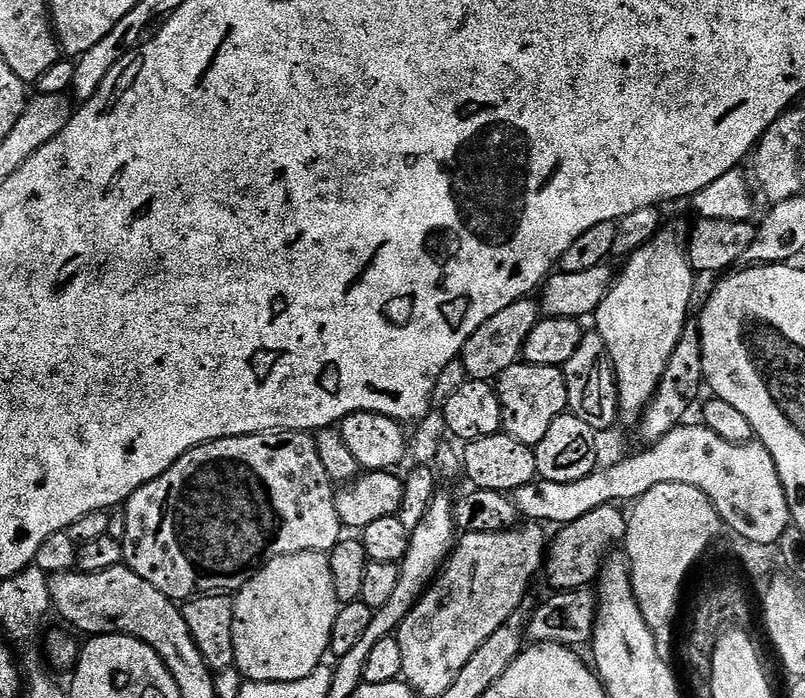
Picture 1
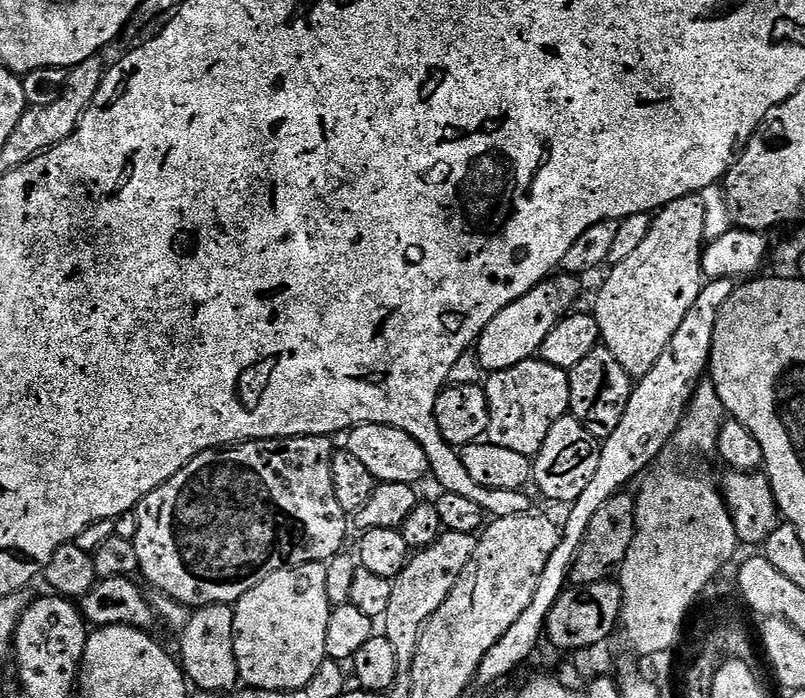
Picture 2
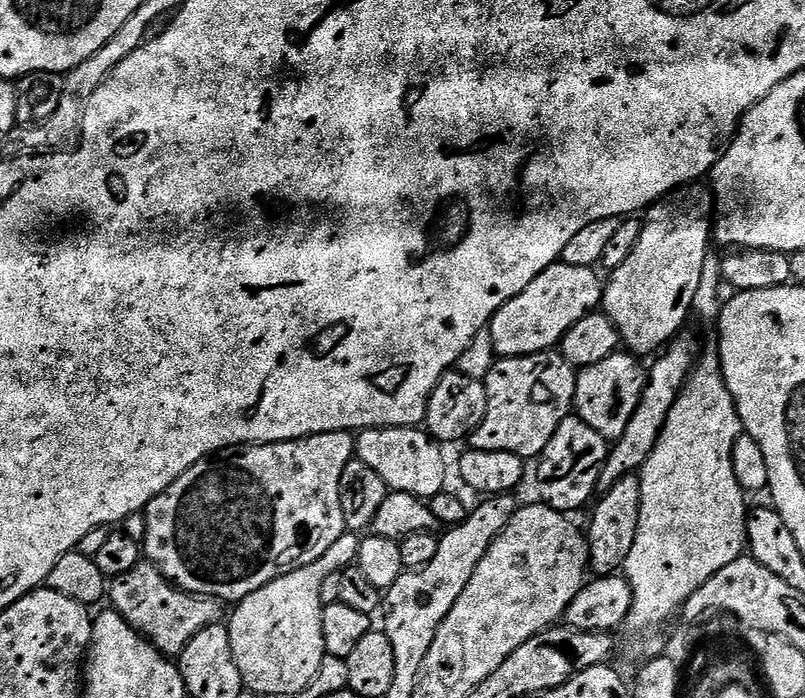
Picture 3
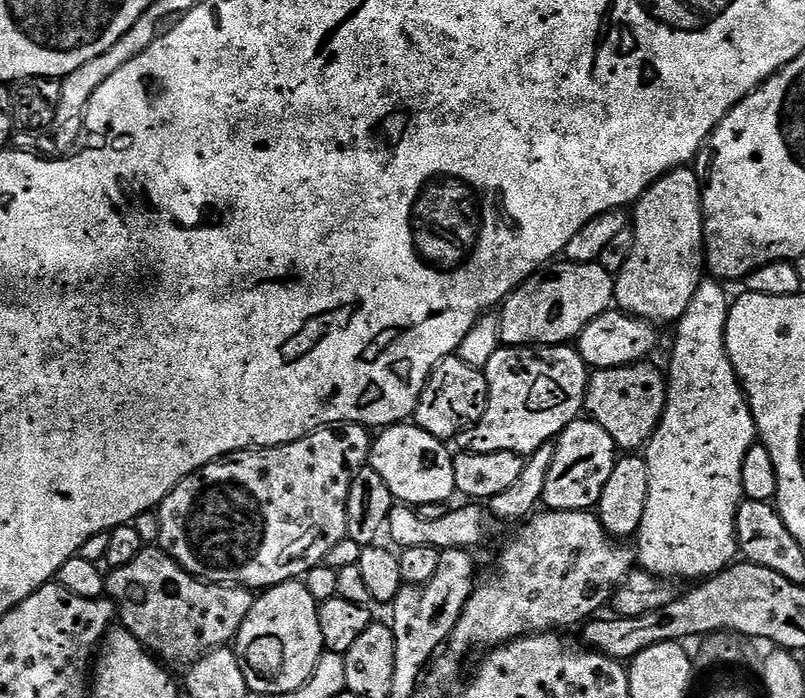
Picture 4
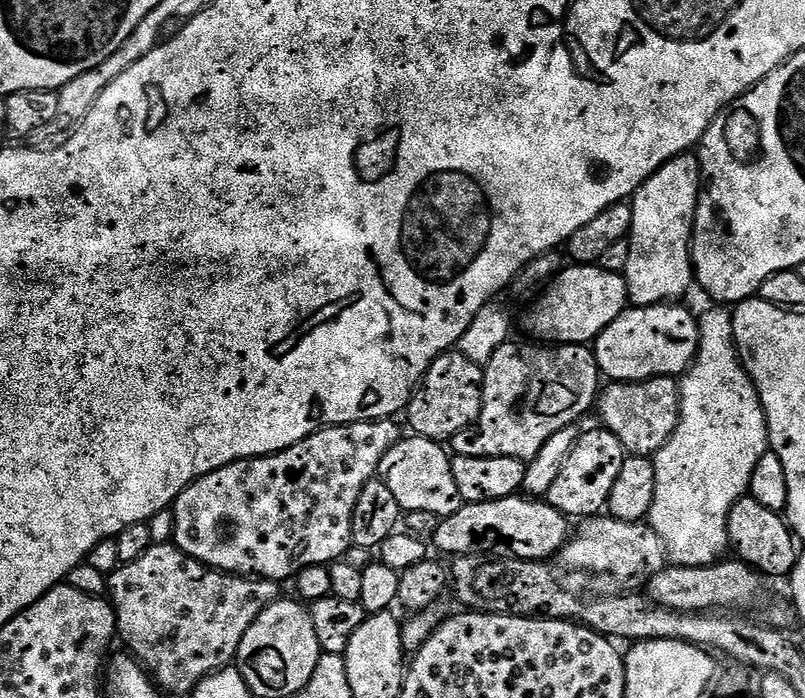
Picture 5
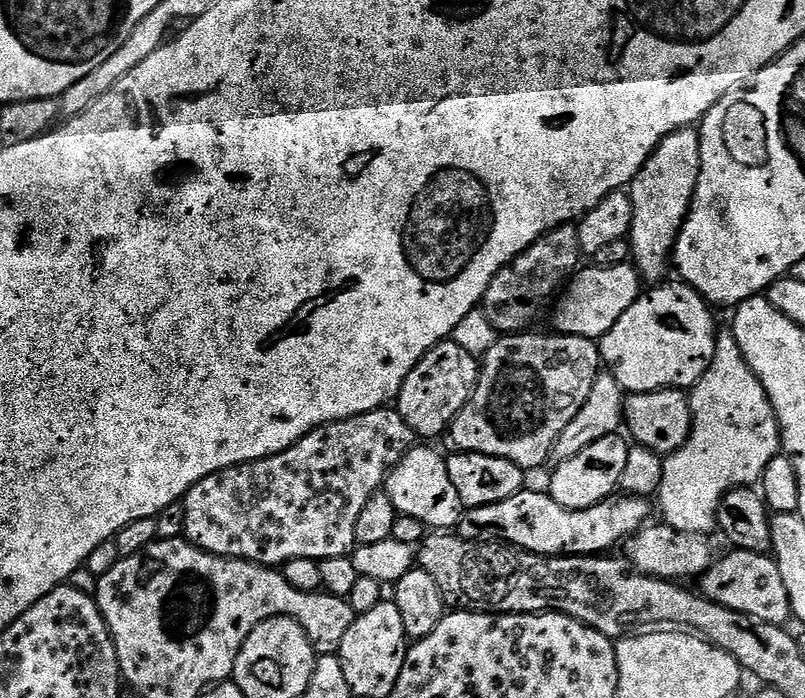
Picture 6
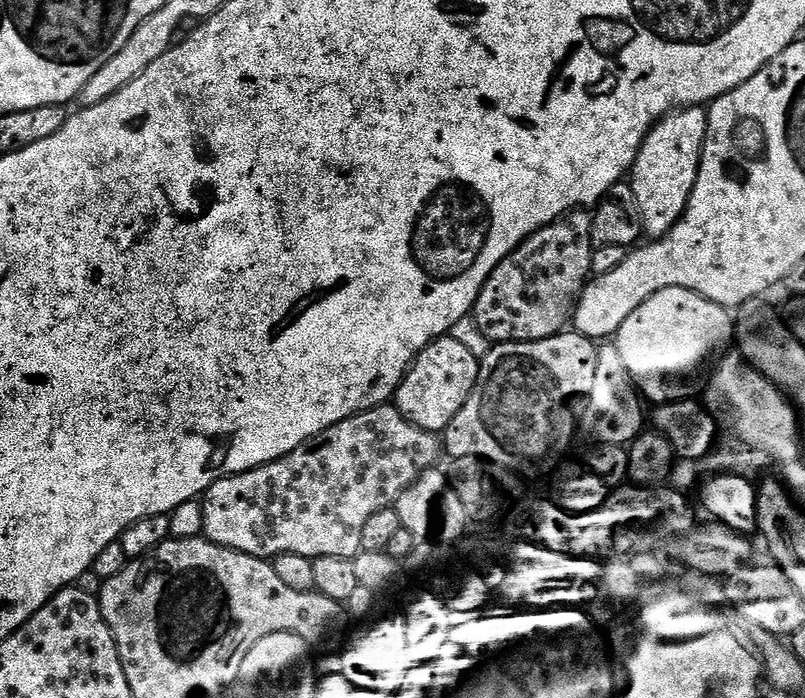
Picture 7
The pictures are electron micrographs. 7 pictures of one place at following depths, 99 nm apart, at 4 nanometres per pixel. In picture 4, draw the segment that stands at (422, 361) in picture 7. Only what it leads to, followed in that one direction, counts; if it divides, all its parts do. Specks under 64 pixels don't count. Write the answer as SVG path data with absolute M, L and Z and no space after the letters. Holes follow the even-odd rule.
M453 354L440 360L430 374L416 407L414 423L416 427L426 430L426 434L452 442L460 433L473 428L481 420L486 414L487 401L488 383L483 371L474 366L466 366L459 354Z

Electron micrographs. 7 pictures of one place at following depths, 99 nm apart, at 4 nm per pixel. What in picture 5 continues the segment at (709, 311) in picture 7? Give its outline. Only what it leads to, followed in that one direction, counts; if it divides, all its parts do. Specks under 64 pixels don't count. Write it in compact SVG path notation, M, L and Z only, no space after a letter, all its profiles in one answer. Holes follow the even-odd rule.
M669 302L651 304L645 308L625 307L622 315L614 318L614 322L610 322L610 326L606 326L606 330L602 330L602 334L596 337L594 341L596 365L600 367L601 373L609 381L622 384L649 380L655 376L683 377L688 367L691 366L692 359L696 356L700 331L697 317L691 316L682 305L683 303L680 302Z

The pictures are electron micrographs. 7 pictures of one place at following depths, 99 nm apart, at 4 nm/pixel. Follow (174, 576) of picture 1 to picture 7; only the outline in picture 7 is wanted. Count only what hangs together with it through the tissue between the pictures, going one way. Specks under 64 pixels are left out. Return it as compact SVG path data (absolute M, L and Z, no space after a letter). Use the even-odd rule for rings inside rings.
M391 403L380 405L378 408L371 408L365 412L359 412L356 416L346 418L334 426L330 426L324 432L312 436L302 446L290 450L285 456L279 456L276 460L270 461L269 464L260 464L256 468L251 468L245 472L239 472L233 476L221 476L202 493L202 503L200 510L202 512L202 533L204 539L214 542L218 546L226 546L230 550L238 550L242 554L256 556L259 560L268 560L273 556L282 554L302 554L309 558L318 556L333 556L334 558L352 558L356 553L361 551L360 535L362 526L366 524L366 518L378 510L389 507L400 495L403 489L406 489L420 476L421 472L429 468L437 467L436 459L442 456L442 444L438 439L437 433L427 432L414 422L410 422L404 415L395 408Z

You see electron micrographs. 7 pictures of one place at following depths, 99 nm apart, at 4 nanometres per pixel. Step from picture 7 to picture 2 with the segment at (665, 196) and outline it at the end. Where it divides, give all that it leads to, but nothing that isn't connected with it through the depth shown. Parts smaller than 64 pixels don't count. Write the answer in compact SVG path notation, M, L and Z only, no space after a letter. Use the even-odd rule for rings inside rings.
M699 195L683 196L666 207L659 209L652 216L650 234L624 261L611 265L608 277L596 296L594 315L598 322L598 330L603 347L618 358L622 370L626 370L634 378L642 377L653 369L655 362L662 355L662 350L670 342L675 330L682 323L682 318L694 300L698 298L702 287L702 245L704 236L704 204Z

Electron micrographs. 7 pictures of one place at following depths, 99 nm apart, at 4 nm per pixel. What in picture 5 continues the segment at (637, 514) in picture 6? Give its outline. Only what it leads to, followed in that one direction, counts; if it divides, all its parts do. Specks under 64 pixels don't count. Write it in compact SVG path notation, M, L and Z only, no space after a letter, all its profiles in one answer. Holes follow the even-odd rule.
M517 494L490 502L461 503L457 512L441 519L430 540L448 558L491 554L496 558L547 561L567 544L570 535L568 524L569 517L554 505L540 498Z

